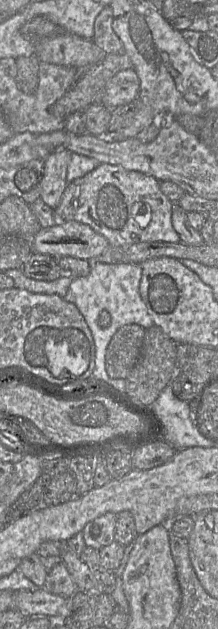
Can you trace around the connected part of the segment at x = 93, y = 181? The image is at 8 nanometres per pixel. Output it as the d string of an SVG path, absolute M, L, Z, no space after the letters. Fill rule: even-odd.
M100 163L91 172L67 184L54 211L59 221L75 220L87 224L104 236L110 246L125 248L139 242L180 242L171 221L173 205L161 191L160 181L153 176L119 165ZM137 203L143 203L151 212L150 223L145 228L137 223L134 215Z

